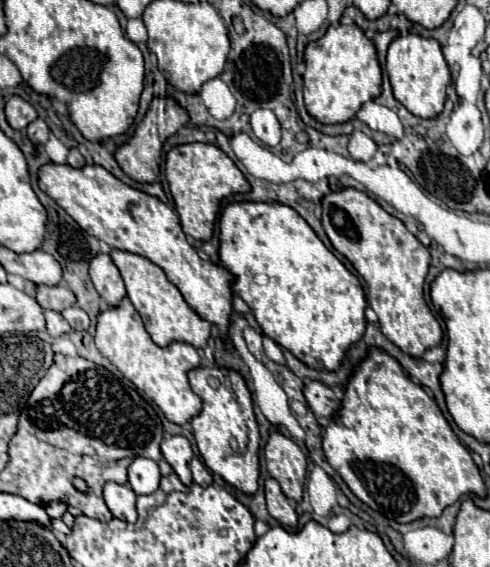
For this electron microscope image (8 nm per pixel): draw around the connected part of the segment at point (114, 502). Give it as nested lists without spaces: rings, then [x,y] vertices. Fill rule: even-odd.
[[[107,482],[103,486],[103,498],[115,518],[127,520],[131,524],[137,520],[137,508],[135,508],[137,494],[129,486]]]

